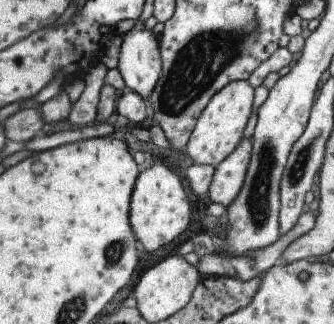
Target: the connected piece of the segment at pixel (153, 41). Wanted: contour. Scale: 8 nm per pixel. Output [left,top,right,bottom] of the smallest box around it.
[117,19,161,98]

